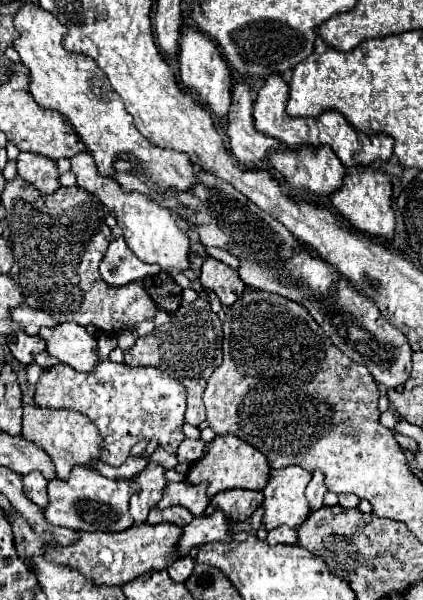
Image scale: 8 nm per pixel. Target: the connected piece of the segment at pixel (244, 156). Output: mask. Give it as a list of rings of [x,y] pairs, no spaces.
[[[234,81],[232,85],[232,105],[228,111],[226,135],[230,151],[240,165],[260,163],[266,157],[266,151],[278,149],[280,143],[264,133],[258,133],[252,119],[252,95],[250,83]]]

